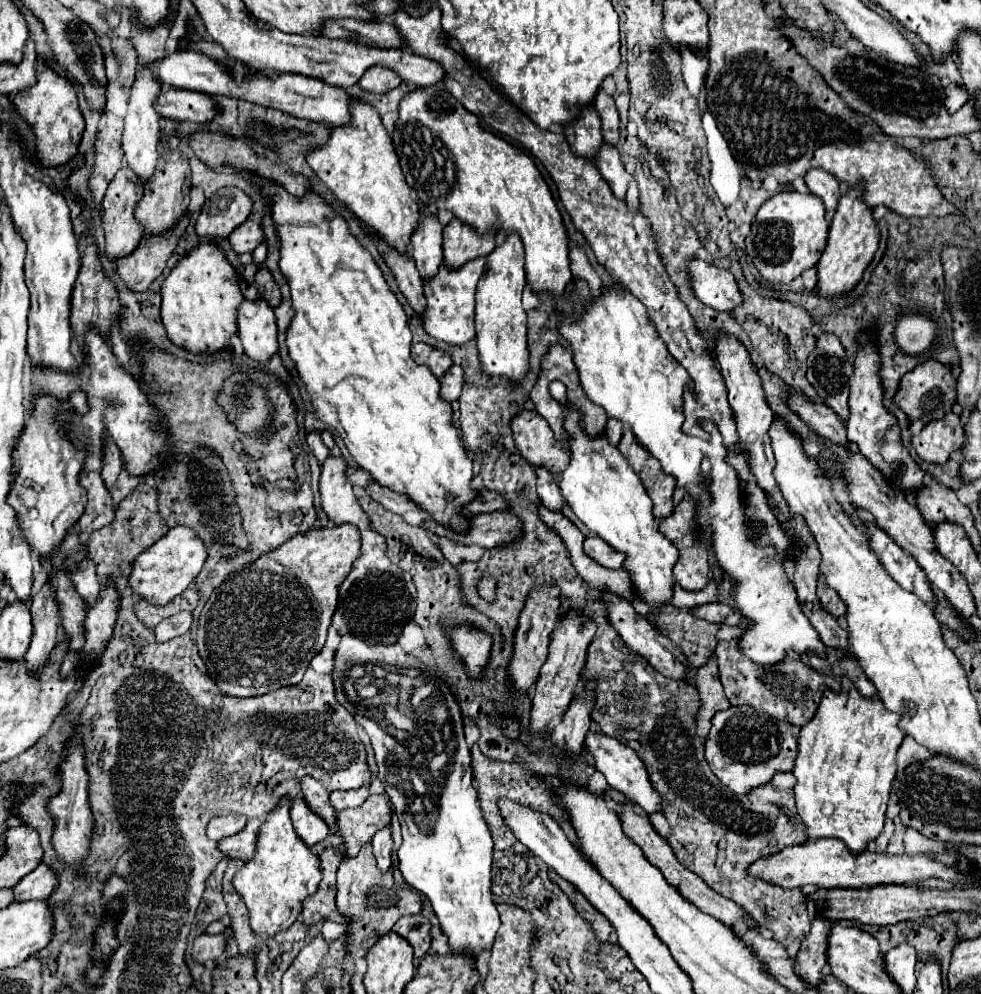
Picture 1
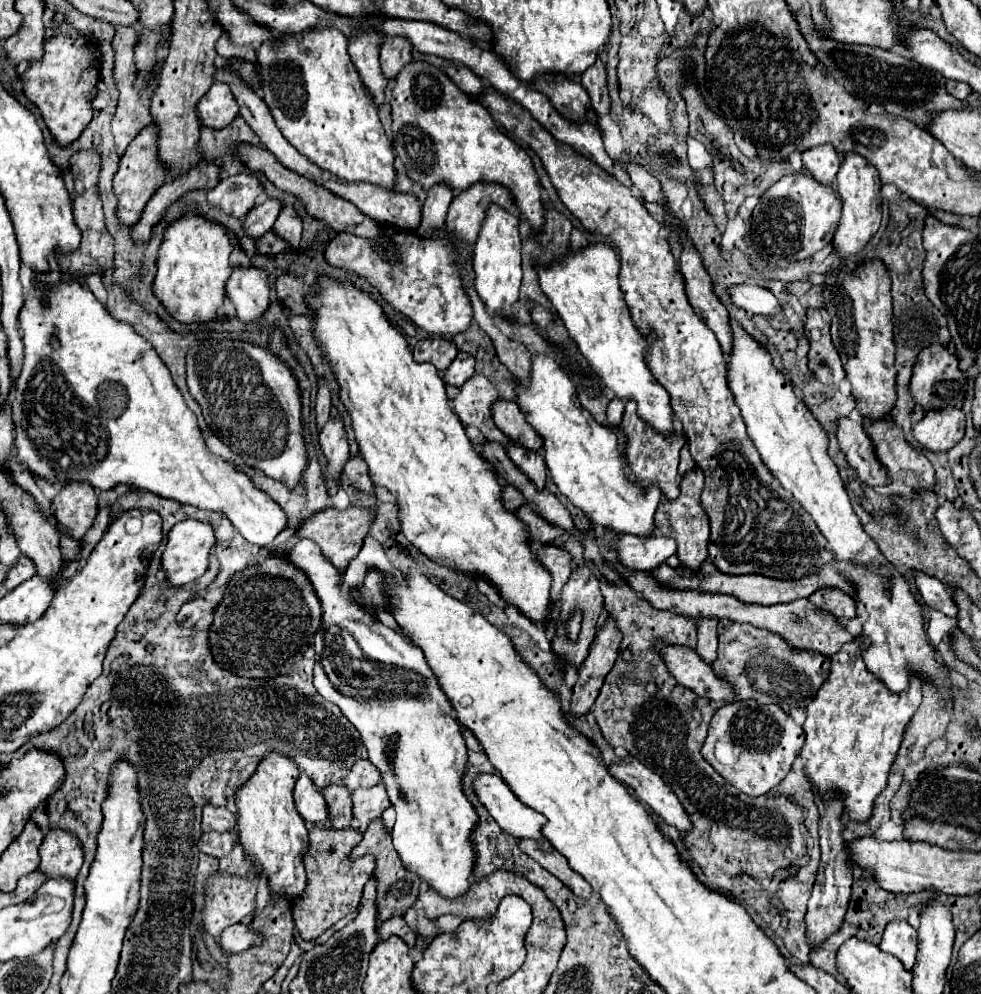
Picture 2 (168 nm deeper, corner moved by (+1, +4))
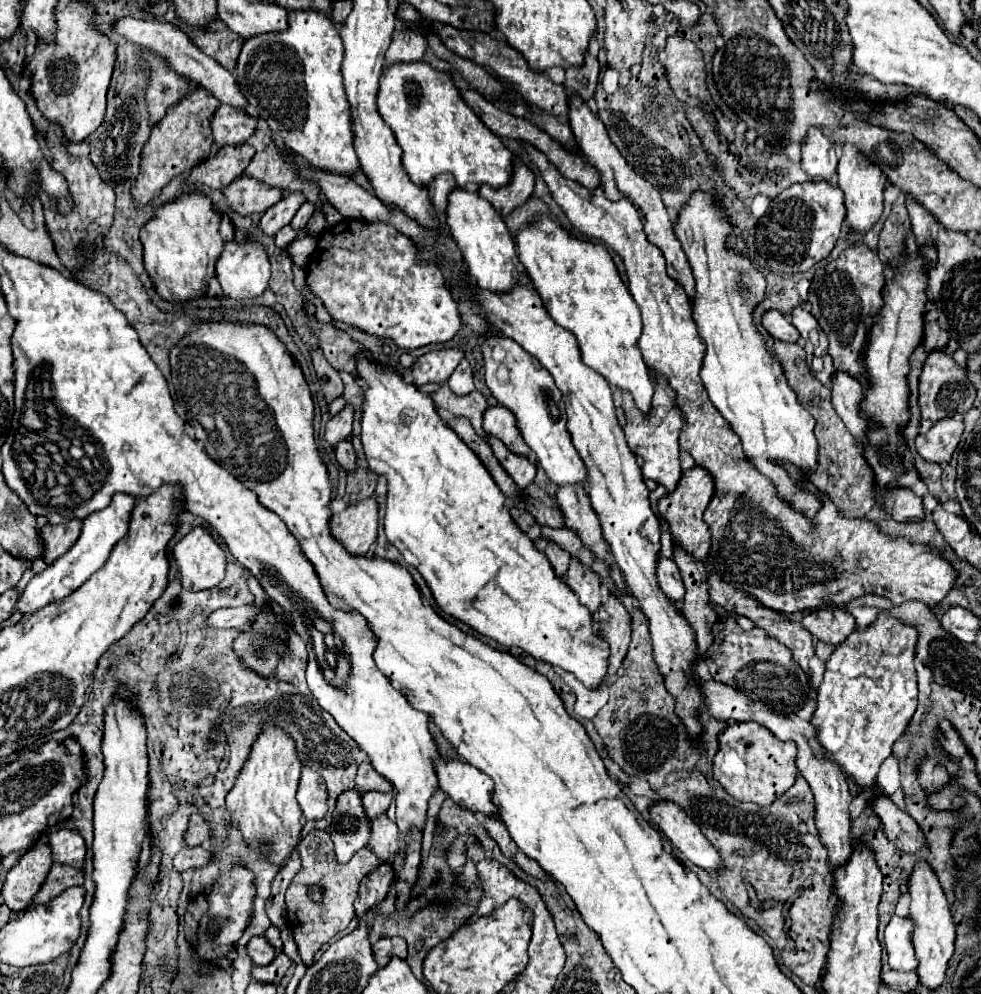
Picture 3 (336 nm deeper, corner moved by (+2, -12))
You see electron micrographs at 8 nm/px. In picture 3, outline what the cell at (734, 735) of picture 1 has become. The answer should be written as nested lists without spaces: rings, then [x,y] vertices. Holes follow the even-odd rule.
[[[734,722],[720,732],[720,750],[714,758],[714,778],[740,802],[770,806],[796,778],[796,744],[778,742],[776,736],[756,722]]]

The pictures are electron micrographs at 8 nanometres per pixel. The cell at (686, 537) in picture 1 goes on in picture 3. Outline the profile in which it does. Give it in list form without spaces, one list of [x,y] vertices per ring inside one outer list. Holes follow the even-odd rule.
[[[694,466],[686,472],[682,472],[682,476],[678,480],[678,488],[674,492],[662,496],[658,502],[658,510],[670,524],[674,542],[680,542],[682,548],[686,548],[686,552],[690,552],[696,560],[706,560],[708,550],[710,550],[710,528],[704,522],[704,510],[708,508],[712,494],[714,494],[714,478],[704,468]]]

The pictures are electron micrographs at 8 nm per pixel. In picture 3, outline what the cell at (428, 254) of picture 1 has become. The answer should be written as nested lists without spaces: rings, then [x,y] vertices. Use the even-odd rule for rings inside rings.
[[[450,174],[436,176],[430,182],[428,190],[430,190],[430,198],[434,202],[434,210],[436,212],[446,210],[444,216],[446,216],[450,236],[454,238],[456,246],[462,250],[464,262],[466,262],[474,282],[480,288],[494,290],[494,292],[512,290],[514,284],[518,282],[518,270],[516,270],[518,256],[516,256],[516,244],[514,244],[502,216],[488,204],[488,200],[480,198],[476,192],[456,188],[456,180]]]

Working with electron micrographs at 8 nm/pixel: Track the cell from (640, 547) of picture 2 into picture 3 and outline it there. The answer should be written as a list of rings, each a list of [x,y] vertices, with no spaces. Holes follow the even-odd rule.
[[[660,558],[660,560],[658,560],[656,574],[658,574],[660,590],[662,590],[672,602],[674,602],[674,600],[682,602],[682,596],[684,596],[684,584],[682,584],[678,566],[676,566],[672,560],[668,560],[668,558]]]

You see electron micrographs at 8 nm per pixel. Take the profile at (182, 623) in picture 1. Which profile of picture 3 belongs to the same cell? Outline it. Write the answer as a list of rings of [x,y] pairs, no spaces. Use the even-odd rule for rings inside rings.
[[[242,606],[242,608],[220,608],[212,612],[208,624],[216,628],[238,628],[238,630],[248,630],[258,616],[258,610],[252,610],[252,606]]]

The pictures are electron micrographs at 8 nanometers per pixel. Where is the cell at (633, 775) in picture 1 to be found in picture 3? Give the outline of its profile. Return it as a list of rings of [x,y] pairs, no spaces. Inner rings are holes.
[[[660,800],[650,808],[652,822],[660,828],[660,832],[696,866],[704,868],[710,874],[718,874],[724,870],[718,850],[706,840],[698,824],[686,816],[682,808],[672,802]]]

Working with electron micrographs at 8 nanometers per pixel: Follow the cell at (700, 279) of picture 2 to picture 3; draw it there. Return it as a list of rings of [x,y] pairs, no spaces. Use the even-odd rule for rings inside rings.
[[[570,94],[568,98],[568,106],[570,106],[570,128],[572,128],[572,134],[574,134],[574,140],[576,140],[576,146],[582,150],[582,154],[586,156],[586,160],[590,164],[594,164],[600,174],[602,174],[602,188],[604,188],[604,194],[608,200],[616,200],[616,196],[620,198],[626,198],[630,200],[638,212],[642,214],[642,222],[644,222],[644,232],[648,236],[648,240],[658,246],[666,258],[666,268],[668,268],[668,274],[680,282],[686,290],[686,294],[690,298],[694,298],[694,278],[692,278],[692,270],[688,266],[688,260],[680,248],[680,242],[678,238],[674,236],[674,230],[672,230],[672,222],[668,218],[668,212],[666,212],[666,206],[662,202],[662,196],[660,192],[650,184],[646,182],[644,178],[640,178],[628,164],[626,160],[622,158],[622,154],[618,152],[618,148],[612,144],[604,124],[600,122],[598,116],[592,114],[592,110],[588,108],[588,104],[578,96],[578,94]]]

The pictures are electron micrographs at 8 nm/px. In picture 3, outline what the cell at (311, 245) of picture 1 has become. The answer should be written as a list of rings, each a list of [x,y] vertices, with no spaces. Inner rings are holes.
[[[362,356],[358,358],[358,372],[366,382],[362,418],[364,454],[370,470],[388,476],[384,516],[388,540],[402,552],[406,562],[422,574],[436,604],[446,614],[504,646],[518,646],[540,662],[560,666],[564,672],[574,674],[586,688],[596,690],[608,672],[610,646],[600,630],[594,628],[590,610],[580,604],[570,586],[556,576],[546,554],[534,546],[516,526],[510,512],[506,512],[506,496],[502,496],[484,464],[436,414],[430,394],[422,394],[396,372],[384,370]]]

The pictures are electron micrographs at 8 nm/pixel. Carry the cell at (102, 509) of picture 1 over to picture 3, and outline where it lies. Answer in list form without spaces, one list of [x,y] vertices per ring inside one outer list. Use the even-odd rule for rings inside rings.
[[[70,520],[64,526],[62,524],[58,524],[58,526],[46,524],[40,530],[40,536],[42,536],[42,560],[46,564],[50,564],[58,556],[68,552],[74,546],[74,542],[78,540],[80,528],[82,528],[80,520]]]

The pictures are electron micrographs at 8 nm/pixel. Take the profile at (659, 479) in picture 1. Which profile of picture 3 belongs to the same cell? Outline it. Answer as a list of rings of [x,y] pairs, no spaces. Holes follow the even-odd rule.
[[[654,374],[654,380],[656,380],[654,400],[652,400],[652,410],[648,414],[638,410],[632,396],[628,392],[624,392],[622,408],[624,408],[626,420],[628,420],[624,426],[624,434],[626,434],[628,446],[634,450],[634,454],[640,454],[644,458],[642,476],[664,484],[668,488],[668,492],[672,492],[676,488],[680,472],[682,472],[680,462],[678,462],[678,432],[684,422],[680,418],[680,410],[674,406],[674,394],[668,388],[666,380],[662,380],[662,376],[658,376],[658,374]]]

